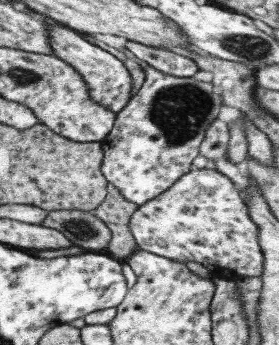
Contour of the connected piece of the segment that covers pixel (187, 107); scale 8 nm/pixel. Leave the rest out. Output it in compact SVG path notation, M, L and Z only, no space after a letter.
M137 60L145 73L144 83L127 106L116 113L111 132L100 142L104 152L103 176L120 193L137 206L153 200L190 171L193 159L200 154L200 144L210 123L219 116L222 98L211 83L191 78L171 76Z

